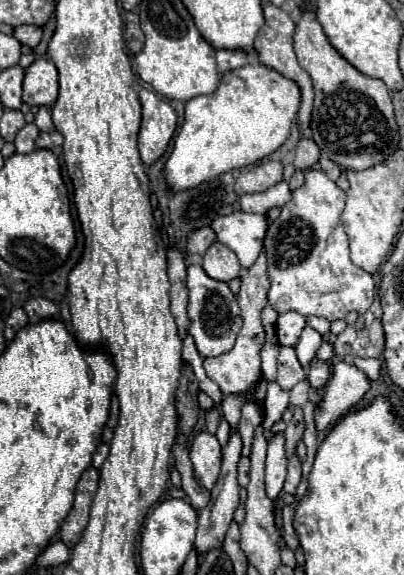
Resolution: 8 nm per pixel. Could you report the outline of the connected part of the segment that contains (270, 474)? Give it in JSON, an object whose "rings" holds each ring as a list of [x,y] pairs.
{"rings":[[[275,432],[267,446],[267,466],[265,466],[265,486],[267,496],[275,500],[283,490],[283,480],[287,474],[287,458],[285,458],[285,434]]]}

